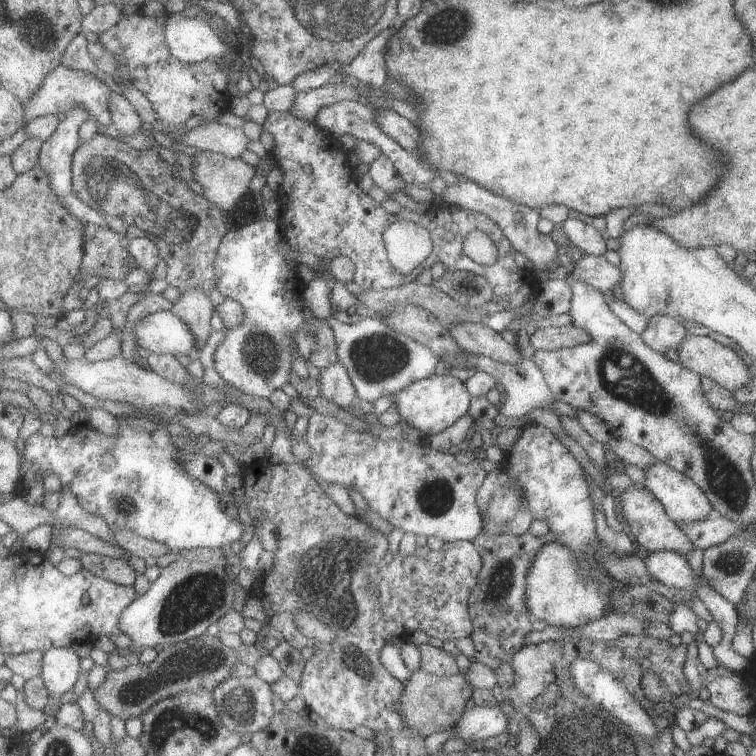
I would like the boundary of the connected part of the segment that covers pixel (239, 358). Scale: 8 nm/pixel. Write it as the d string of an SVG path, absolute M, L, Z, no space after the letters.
M264 219L259 220L254 223L251 223L248 226L243 228L239 228L239 230L231 228L228 234L225 236L223 243L219 246L219 251L217 252L217 260L215 260L215 270L216 276L218 277L219 286L218 290L220 293L226 298L233 298L236 302L239 302L245 308L245 322L241 324L241 326L235 326L235 328L227 329L227 337L217 351L215 352L215 366L216 371L221 376L221 378L225 381L225 383L232 385L235 389L238 389L241 393L245 395L251 395L259 398L268 399L271 394L273 394L274 390L279 390L283 386L283 384L289 384L289 375L293 374L293 364L291 359L294 358L295 351L298 353L299 357L303 357L301 354L301 350L299 350L299 344L297 344L297 340L295 340L295 332L301 328L301 324L305 324L307 320L311 320L311 318L319 318L311 308L309 308L309 304L307 304L306 297L304 296L304 292L306 291L306 285L299 276L297 276L296 268L289 269L289 262L284 258L284 256L278 251L279 237L280 237L280 222L279 220L270 220Z

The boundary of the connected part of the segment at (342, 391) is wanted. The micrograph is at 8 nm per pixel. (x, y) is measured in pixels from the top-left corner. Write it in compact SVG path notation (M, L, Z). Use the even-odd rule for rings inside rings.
M341 362L320 370L321 395L328 401L332 401L339 408L349 407L360 401L357 388L353 384L351 374L343 367Z

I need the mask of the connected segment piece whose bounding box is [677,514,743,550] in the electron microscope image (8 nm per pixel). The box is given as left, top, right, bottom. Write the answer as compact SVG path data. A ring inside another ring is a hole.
M715 514L697 522L681 522L677 526L693 547L702 550L743 534L743 530L735 522Z

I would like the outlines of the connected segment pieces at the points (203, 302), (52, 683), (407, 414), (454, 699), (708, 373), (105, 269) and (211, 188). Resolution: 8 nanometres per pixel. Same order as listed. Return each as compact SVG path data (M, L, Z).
M191 290L187 294L181 294L172 312L185 324L189 324L191 332L197 336L197 346L203 349L214 332L211 328L211 316L215 310L216 307L205 290Z
M70 647L45 651L42 678L53 698L75 689L81 678L81 658Z
M431 374L393 395L394 408L398 410L400 420L417 429L422 438L442 432L460 417L468 414L469 401L470 396L464 383L449 375Z
M420 669L411 673L407 682L402 684L403 692L401 692L401 700L397 704L397 710L401 710L403 727L413 728L423 737L453 728L457 720L461 718L473 690L463 674L438 676L422 672Z
M686 335L676 351L680 366L700 377L711 378L729 392L733 393L751 380L745 360L709 336Z
M85 223L85 258L78 274L81 281L95 276L124 281L137 266L128 237L113 232L111 228Z
M199 151L195 156L192 156L194 161L195 181L201 185L204 191L204 196L215 202L217 206L223 208L223 212L231 212L235 210L239 198L249 193L249 184L257 172L255 166L251 166L243 160L243 158L232 158L223 154L212 151Z

